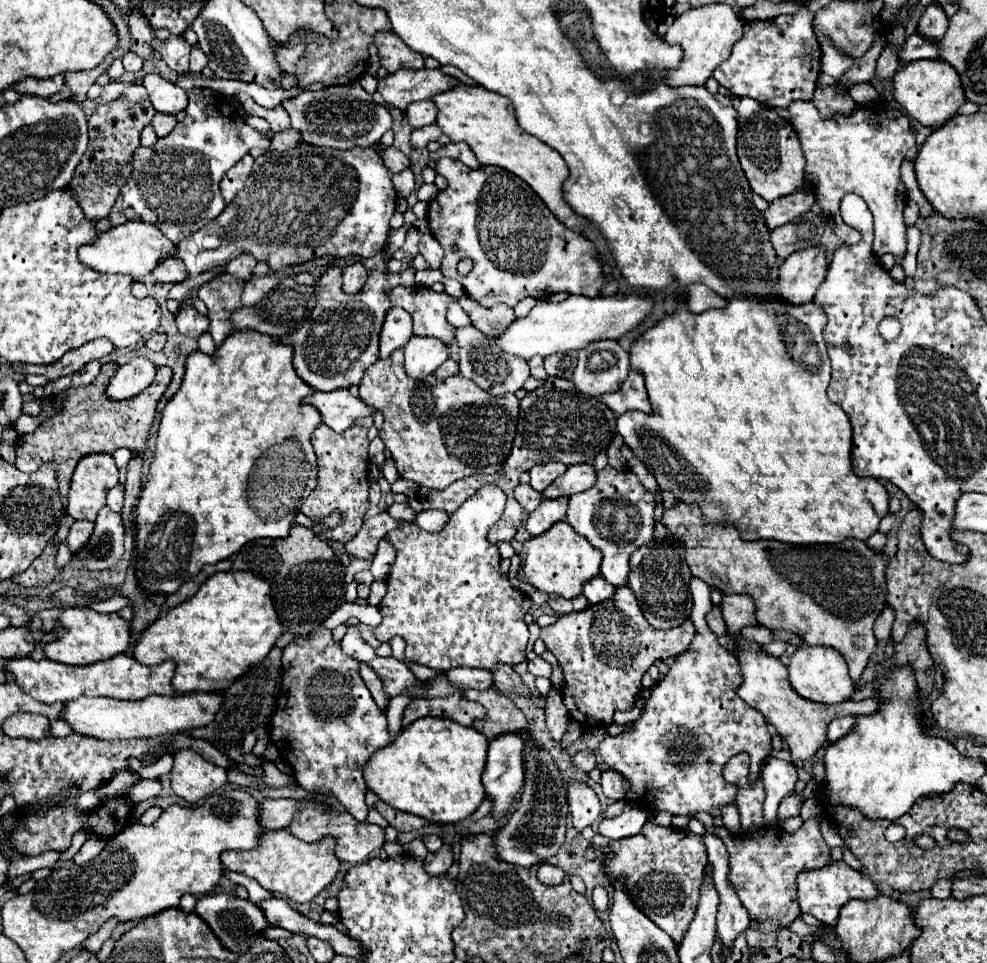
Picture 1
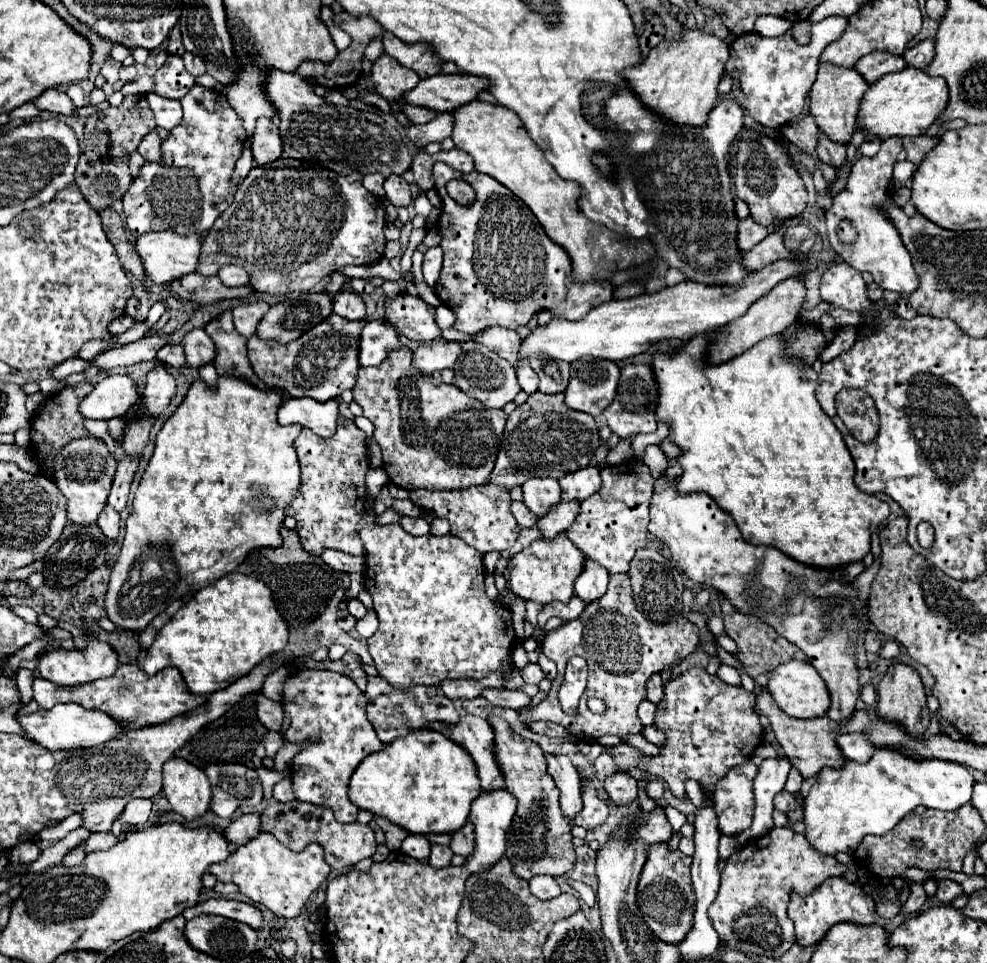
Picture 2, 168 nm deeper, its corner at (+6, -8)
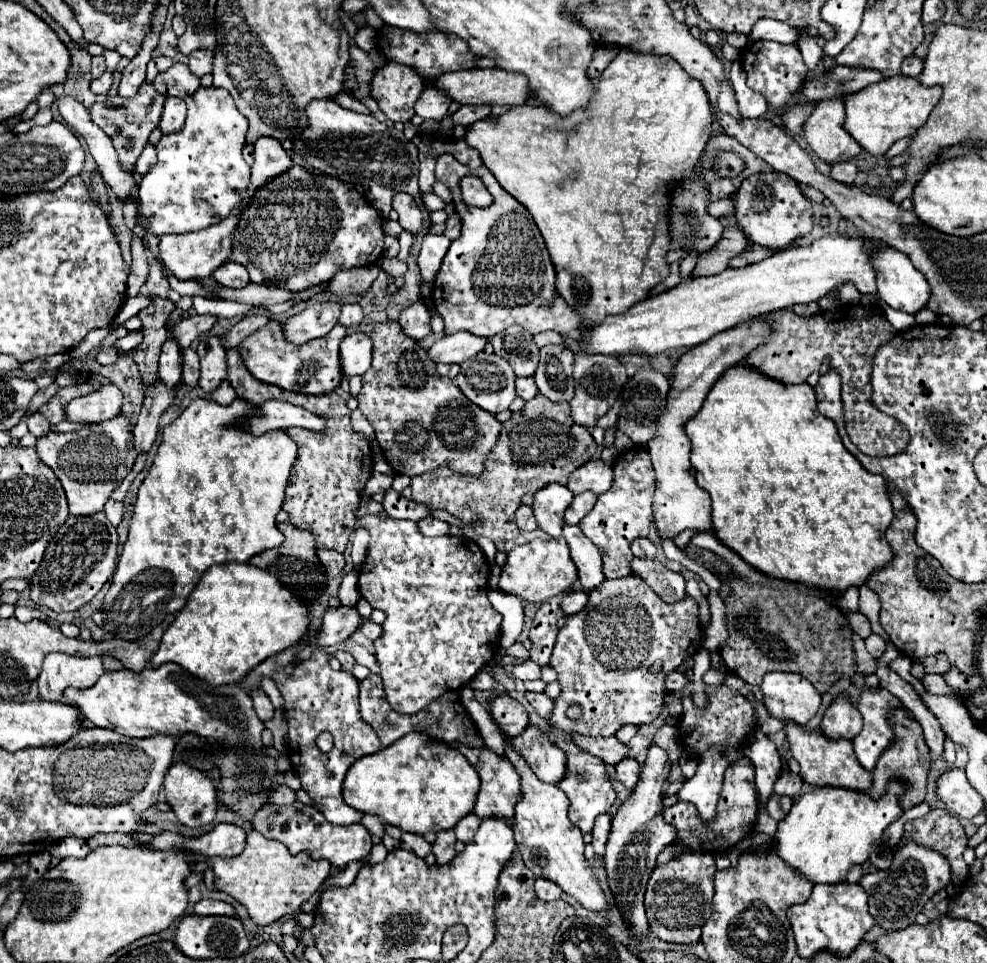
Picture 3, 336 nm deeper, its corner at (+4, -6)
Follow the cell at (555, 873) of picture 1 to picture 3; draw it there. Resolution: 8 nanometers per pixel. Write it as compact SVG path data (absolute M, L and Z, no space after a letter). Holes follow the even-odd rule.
M536 878L536 884L534 884L534 888L536 888L536 894L538 894L538 898L542 898L542 900L558 900L560 896L562 896L562 890L560 890L560 886L556 886L554 882L548 882L548 880L544 880L544 878Z

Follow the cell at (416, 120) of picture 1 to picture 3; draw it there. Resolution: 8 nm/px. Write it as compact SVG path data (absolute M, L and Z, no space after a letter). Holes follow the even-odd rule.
M428 86L414 104L414 110L420 118L436 122L440 122L448 114L448 108L450 108L450 98L444 92L436 90L434 86Z

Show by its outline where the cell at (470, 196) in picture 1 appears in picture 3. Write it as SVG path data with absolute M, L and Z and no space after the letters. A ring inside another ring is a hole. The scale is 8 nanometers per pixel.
M442 154L436 160L436 178L450 188L454 210L462 218L462 234L458 240L452 240L432 290L432 300L444 320L444 332L454 334L466 330L492 338L508 326L518 324L530 334L554 330L574 336L580 328L580 314L572 310L556 290L556 270L530 212L512 198L484 166L472 174L484 182L494 202L488 208L466 206L458 186L458 180L466 174L468 168L456 162L452 154Z

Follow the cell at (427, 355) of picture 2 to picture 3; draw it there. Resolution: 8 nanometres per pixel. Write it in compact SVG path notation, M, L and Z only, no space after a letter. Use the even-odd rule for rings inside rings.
M456 332L434 342L428 356L434 364L462 364L484 350L488 338L480 338L468 332Z

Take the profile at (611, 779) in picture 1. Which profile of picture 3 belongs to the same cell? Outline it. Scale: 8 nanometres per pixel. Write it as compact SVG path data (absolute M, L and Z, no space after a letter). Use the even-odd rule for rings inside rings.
M624 758L622 762L616 764L616 780L622 782L624 788L634 790L638 778L640 778L640 766L634 758Z

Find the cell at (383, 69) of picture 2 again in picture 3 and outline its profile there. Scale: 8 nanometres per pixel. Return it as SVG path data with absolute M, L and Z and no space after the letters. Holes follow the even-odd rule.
M386 62L370 82L370 94L392 122L408 122L426 82L410 66Z

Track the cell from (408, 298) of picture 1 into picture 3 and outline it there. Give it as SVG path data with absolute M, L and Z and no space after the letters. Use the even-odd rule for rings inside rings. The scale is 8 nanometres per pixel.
M420 298L400 312L398 322L402 326L402 332L406 336L410 336L412 340L422 340L432 332L430 312L428 312L428 308L424 306L424 302Z

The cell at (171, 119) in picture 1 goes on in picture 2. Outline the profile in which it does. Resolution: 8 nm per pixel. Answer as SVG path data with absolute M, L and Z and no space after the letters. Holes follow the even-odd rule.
M150 132L148 136L144 136L142 144L138 146L138 152L140 156L146 160L146 162L158 162L162 158L162 152L160 152L160 136L156 132Z

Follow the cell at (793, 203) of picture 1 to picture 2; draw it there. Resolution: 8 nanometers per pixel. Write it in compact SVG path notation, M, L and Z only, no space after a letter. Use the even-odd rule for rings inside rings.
M744 218L738 222L738 250L748 252L752 246L756 246L760 240L764 240L774 228L764 228L756 224L752 218Z

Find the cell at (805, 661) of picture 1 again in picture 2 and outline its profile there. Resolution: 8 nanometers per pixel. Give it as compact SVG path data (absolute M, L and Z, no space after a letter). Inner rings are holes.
M790 660L786 664L780 664L778 668L774 668L770 672L766 690L772 694L774 702L792 718L820 718L826 714L826 710L830 708L830 694L824 688L826 684L822 682L822 678L818 676L818 672L814 670L812 664L808 662L800 662L800 660Z

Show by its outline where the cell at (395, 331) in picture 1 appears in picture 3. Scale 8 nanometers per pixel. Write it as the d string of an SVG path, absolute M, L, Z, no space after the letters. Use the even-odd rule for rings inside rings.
M350 332L340 344L340 362L346 376L364 374L372 362L372 340L368 334Z

